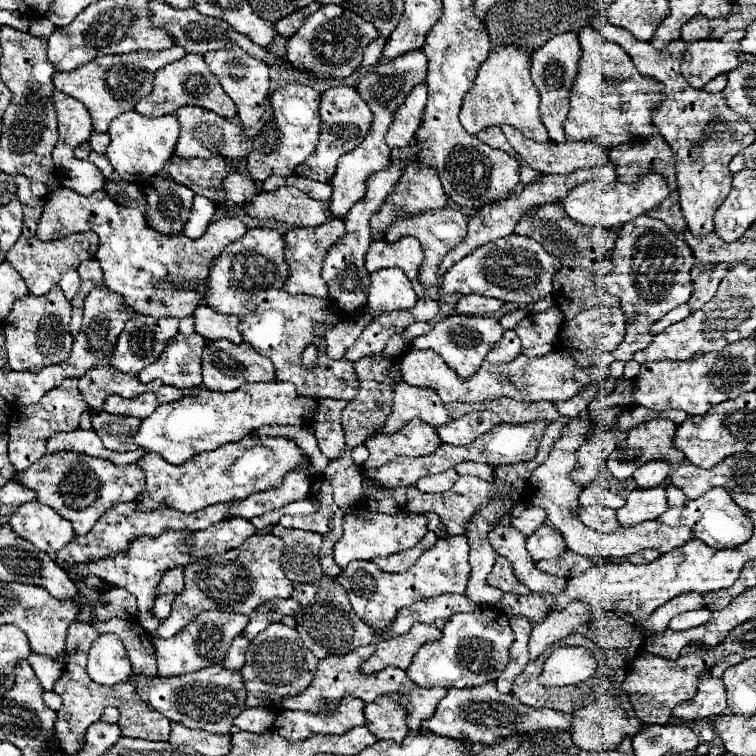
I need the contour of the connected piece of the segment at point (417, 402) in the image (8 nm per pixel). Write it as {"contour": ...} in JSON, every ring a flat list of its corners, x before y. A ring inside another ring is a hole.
{"contour":[[400,381,394,385,394,405,384,425,384,433,396,433,412,419,422,419,432,427,442,427,450,421,450,415,434,389,416,389]]}

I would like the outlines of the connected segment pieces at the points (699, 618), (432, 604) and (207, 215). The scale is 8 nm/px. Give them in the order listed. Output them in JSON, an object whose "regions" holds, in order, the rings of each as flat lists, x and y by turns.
{"regions":[[[704,607,704,609,698,609,698,611,688,611,688,613,672,617,668,627,674,629,674,631,684,631,684,629,692,629,692,627,706,623,710,617,712,617,712,611]],[[444,593,430,599,420,599,412,603,408,609,400,609,396,621,388,629,384,629,382,639,392,639,398,635,404,635,414,623,428,623,438,629,444,627,444,623,458,611,474,611,478,605,472,603,466,595,454,595]],[[196,195,194,197,194,207,190,211,190,219,184,225,184,235,188,239,196,239,196,237,204,235,204,231,208,229,208,225,214,219,214,213,216,213,216,205,210,199]]]}

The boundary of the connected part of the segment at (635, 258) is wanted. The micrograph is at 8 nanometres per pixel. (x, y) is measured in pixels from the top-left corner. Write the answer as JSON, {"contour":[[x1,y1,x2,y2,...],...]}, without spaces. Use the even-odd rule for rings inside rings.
{"contour":[[640,215,618,231,612,263,616,269,610,275,600,277,598,283,602,289,620,299,620,307,626,313,626,337,612,355,618,361,630,361,636,351,652,343,654,333,650,327,668,311,692,297,690,269,694,265,694,255,692,249,660,219]]}

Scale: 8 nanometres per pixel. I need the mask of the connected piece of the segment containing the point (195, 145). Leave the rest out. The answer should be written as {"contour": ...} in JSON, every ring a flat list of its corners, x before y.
{"contour":[[182,107,176,111,176,117,180,121,180,137,176,143,176,153,180,157,224,157,232,163,238,163,248,157,252,151,252,137,248,137,242,127,230,119,224,119,216,113,210,113,202,107]]}

